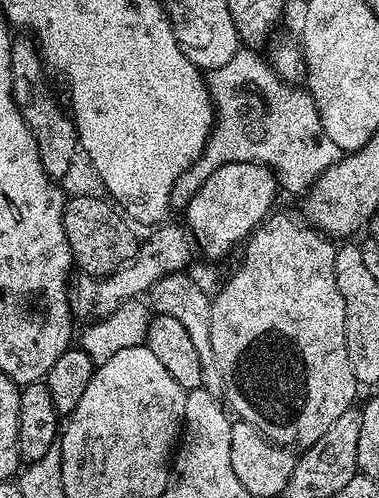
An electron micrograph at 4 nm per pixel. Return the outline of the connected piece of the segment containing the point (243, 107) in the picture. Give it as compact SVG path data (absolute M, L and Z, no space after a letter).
M240 49L226 65L212 69L207 76L214 108L212 131L194 165L178 177L172 190L173 208L187 208L206 177L210 177L214 169L222 169L222 165L265 163L275 171L283 190L285 187L290 194L300 197L322 172L342 157L338 145L326 137L326 129L322 129L311 95L303 86L289 86L276 74L271 62L260 54L256 49Z

